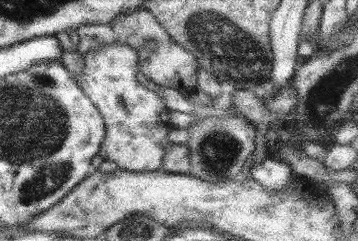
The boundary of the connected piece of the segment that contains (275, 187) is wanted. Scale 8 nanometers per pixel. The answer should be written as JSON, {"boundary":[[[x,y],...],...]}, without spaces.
{"boundary":[[[266,158],[257,165],[252,165],[248,171],[248,178],[262,185],[271,193],[281,193],[287,189],[292,173],[288,166],[279,160]]]}

